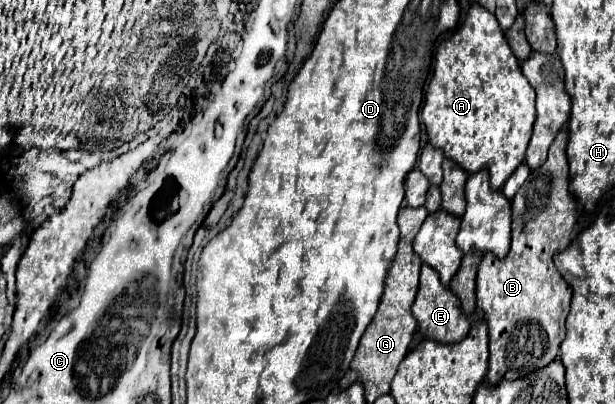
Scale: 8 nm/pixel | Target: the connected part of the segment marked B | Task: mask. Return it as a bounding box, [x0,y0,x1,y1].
[476,128,578,384]

